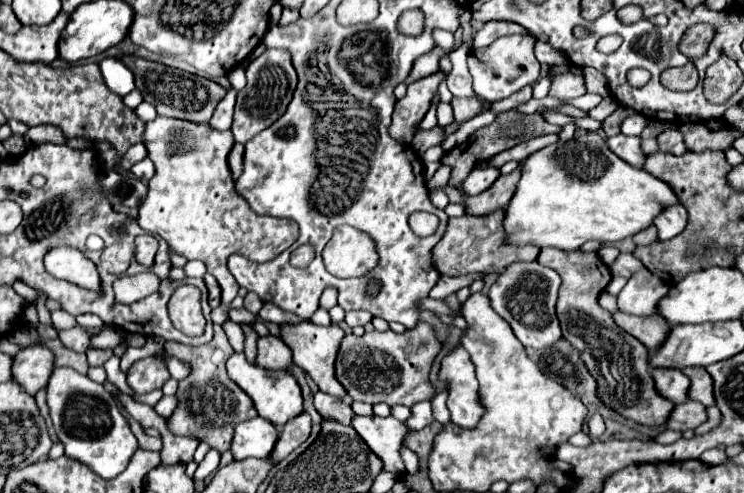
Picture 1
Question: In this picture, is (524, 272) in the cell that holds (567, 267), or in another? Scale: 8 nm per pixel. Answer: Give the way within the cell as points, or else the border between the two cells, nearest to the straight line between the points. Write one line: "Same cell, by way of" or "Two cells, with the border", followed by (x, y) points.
Two cells, with the border (536, 260), (538, 263), (543, 264), (543, 266), (557, 271), (561, 279), (555, 310), (563, 338)

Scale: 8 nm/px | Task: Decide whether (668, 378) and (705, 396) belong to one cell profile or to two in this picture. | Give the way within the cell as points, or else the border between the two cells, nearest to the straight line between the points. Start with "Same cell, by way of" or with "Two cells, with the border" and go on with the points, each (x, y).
Two cells, with the border (683, 370), (683, 372), (690, 378), (691, 381), (690, 390), (688, 393), (689, 400)

